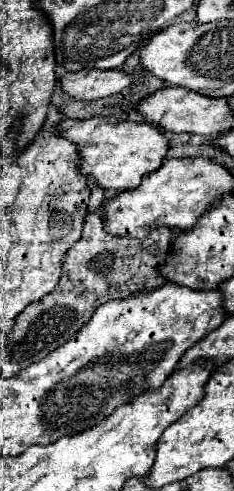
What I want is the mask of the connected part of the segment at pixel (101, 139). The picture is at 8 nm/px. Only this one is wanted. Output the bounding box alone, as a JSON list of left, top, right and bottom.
[62,117,170,191]

